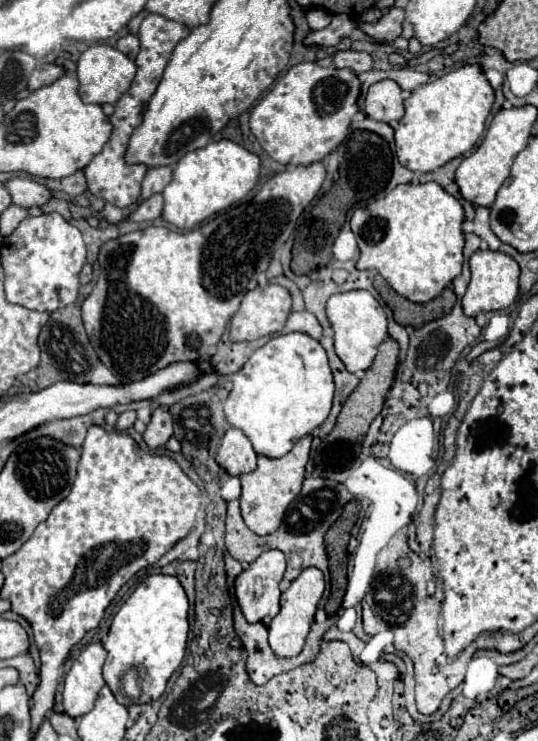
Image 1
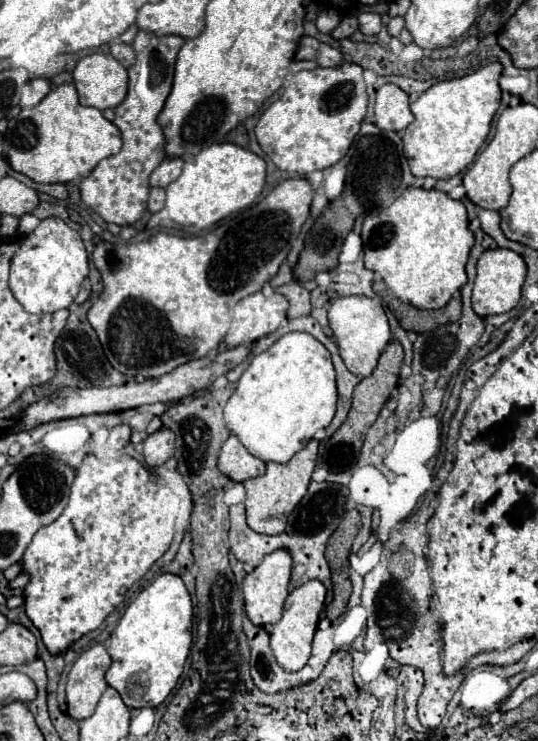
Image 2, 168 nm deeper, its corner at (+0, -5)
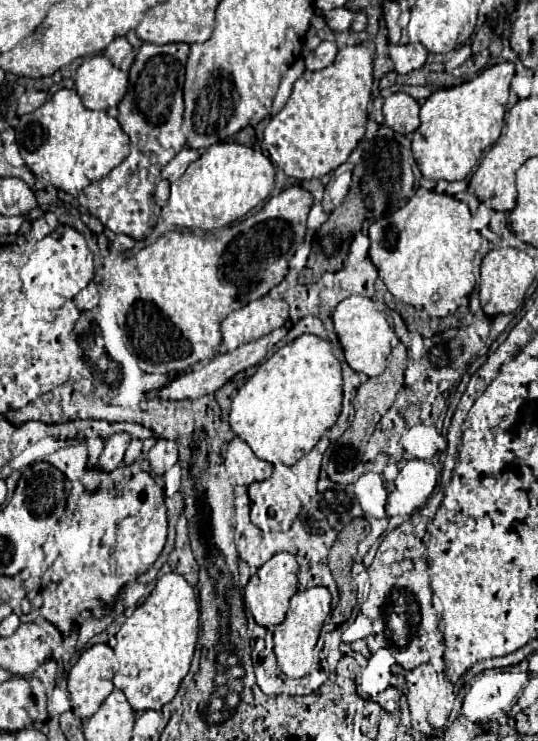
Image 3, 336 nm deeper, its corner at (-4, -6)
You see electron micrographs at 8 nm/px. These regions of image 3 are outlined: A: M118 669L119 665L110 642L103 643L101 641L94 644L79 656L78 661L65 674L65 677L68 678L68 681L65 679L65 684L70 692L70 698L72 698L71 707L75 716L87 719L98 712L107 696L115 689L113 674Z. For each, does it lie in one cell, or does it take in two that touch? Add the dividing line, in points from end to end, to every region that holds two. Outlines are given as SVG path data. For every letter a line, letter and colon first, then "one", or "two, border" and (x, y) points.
A: one

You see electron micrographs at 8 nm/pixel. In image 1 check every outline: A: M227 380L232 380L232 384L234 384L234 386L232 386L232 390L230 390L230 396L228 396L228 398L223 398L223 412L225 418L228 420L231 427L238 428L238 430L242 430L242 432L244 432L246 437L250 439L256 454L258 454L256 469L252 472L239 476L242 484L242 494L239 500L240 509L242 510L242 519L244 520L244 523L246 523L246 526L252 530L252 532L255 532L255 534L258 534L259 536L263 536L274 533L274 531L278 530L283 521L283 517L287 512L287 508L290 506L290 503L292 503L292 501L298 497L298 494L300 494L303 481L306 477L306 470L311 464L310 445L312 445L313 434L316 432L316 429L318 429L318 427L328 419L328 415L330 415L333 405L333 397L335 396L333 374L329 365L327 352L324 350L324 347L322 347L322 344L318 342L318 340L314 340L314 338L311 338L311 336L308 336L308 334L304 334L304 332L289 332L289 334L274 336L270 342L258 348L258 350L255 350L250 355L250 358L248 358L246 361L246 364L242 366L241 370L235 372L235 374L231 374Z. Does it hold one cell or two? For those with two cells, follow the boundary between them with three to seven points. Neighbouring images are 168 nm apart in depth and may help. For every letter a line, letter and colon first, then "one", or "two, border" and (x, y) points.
A: two, border (312, 434), (304, 435), (280, 457), (258, 455)

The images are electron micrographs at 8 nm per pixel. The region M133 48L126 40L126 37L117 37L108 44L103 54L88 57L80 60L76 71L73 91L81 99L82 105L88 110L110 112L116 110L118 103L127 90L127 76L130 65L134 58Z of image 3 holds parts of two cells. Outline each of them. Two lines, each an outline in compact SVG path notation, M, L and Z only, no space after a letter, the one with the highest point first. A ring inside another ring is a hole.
M117 37L108 44L103 54L110 64L122 73L127 73L134 58L133 48L126 40L126 37Z
M102 54L78 62L73 91L88 110L116 110L127 90L127 76Z

